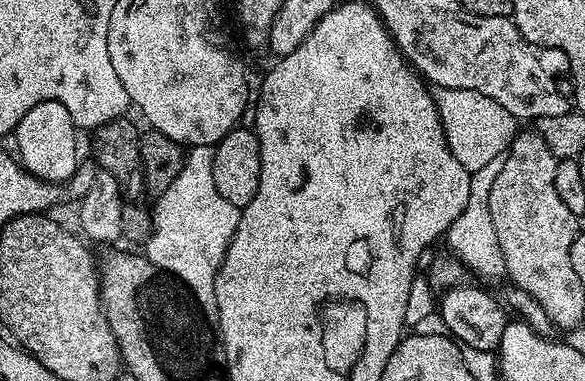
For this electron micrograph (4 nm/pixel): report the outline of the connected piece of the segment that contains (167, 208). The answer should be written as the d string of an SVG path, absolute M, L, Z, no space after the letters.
M197 146L188 151L184 157L183 168L176 176L179 182L174 179L173 184L166 189L165 193L156 199L157 204L152 209L151 233L145 240L145 245L147 245L145 256L158 271L173 276L175 274L193 292L198 304L201 305L202 315L211 320L218 317L216 277L236 232L241 213L241 210L234 205L223 210L223 195L219 194L213 178L214 158L214 147L212 146Z

